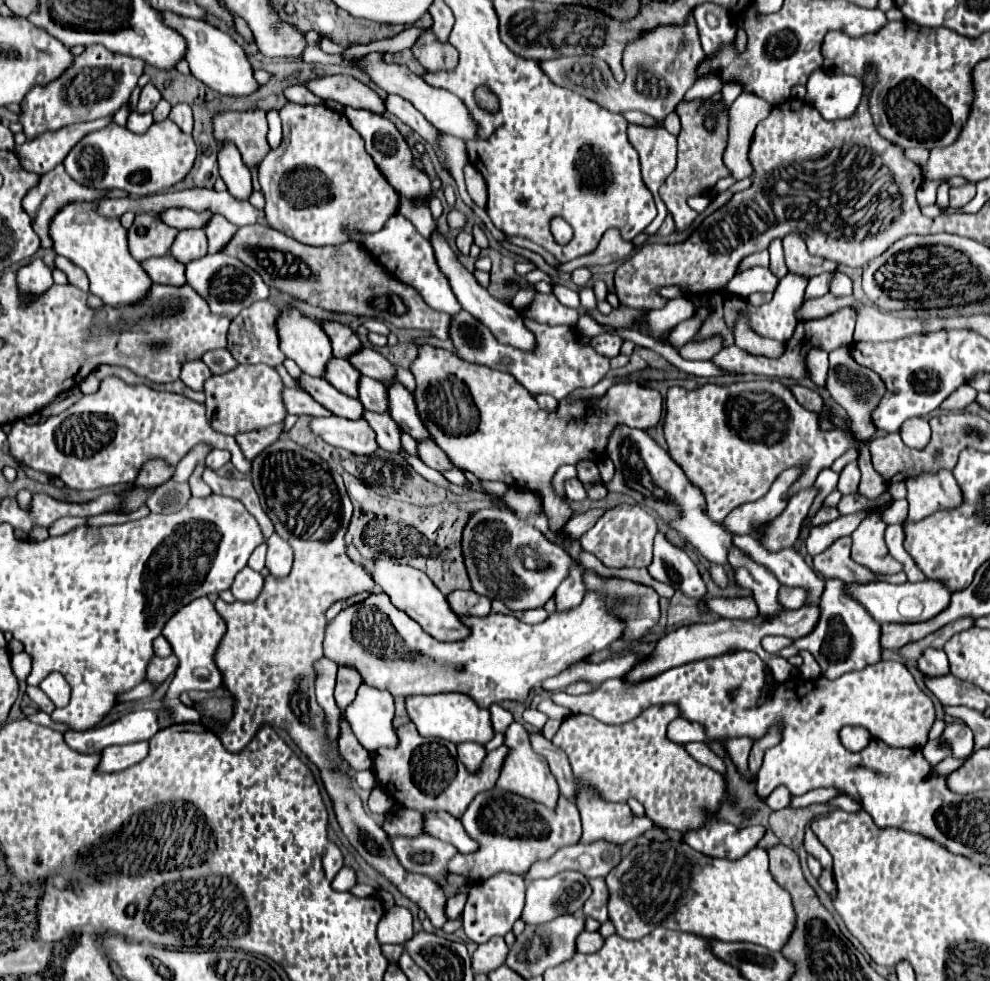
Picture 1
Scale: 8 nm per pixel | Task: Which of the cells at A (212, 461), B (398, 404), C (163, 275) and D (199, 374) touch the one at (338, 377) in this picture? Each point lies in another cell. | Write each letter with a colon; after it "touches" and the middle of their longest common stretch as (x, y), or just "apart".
A: apart
B: apart
C: apart
D: apart

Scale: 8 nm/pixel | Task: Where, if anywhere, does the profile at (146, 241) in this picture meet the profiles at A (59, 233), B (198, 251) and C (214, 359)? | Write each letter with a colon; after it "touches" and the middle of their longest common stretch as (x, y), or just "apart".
A: touches (129, 248)
B: touches (173, 241)
C: apart

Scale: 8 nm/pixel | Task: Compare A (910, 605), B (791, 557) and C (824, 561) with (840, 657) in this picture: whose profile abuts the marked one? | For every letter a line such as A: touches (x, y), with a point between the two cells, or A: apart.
A: touches (861, 605)
B: touches (823, 591)
C: touches (836, 578)

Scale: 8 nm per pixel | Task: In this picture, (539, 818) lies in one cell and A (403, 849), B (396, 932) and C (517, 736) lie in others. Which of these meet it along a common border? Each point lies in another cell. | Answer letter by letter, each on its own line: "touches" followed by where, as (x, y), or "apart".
A: touches (449, 861)
B: apart
C: touches (529, 798)

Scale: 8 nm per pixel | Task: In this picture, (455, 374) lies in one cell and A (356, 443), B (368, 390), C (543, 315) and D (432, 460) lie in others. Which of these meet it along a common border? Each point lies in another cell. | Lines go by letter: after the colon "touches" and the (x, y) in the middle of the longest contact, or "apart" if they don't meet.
A: apart
B: apart
C: apart
D: touches (444, 452)

